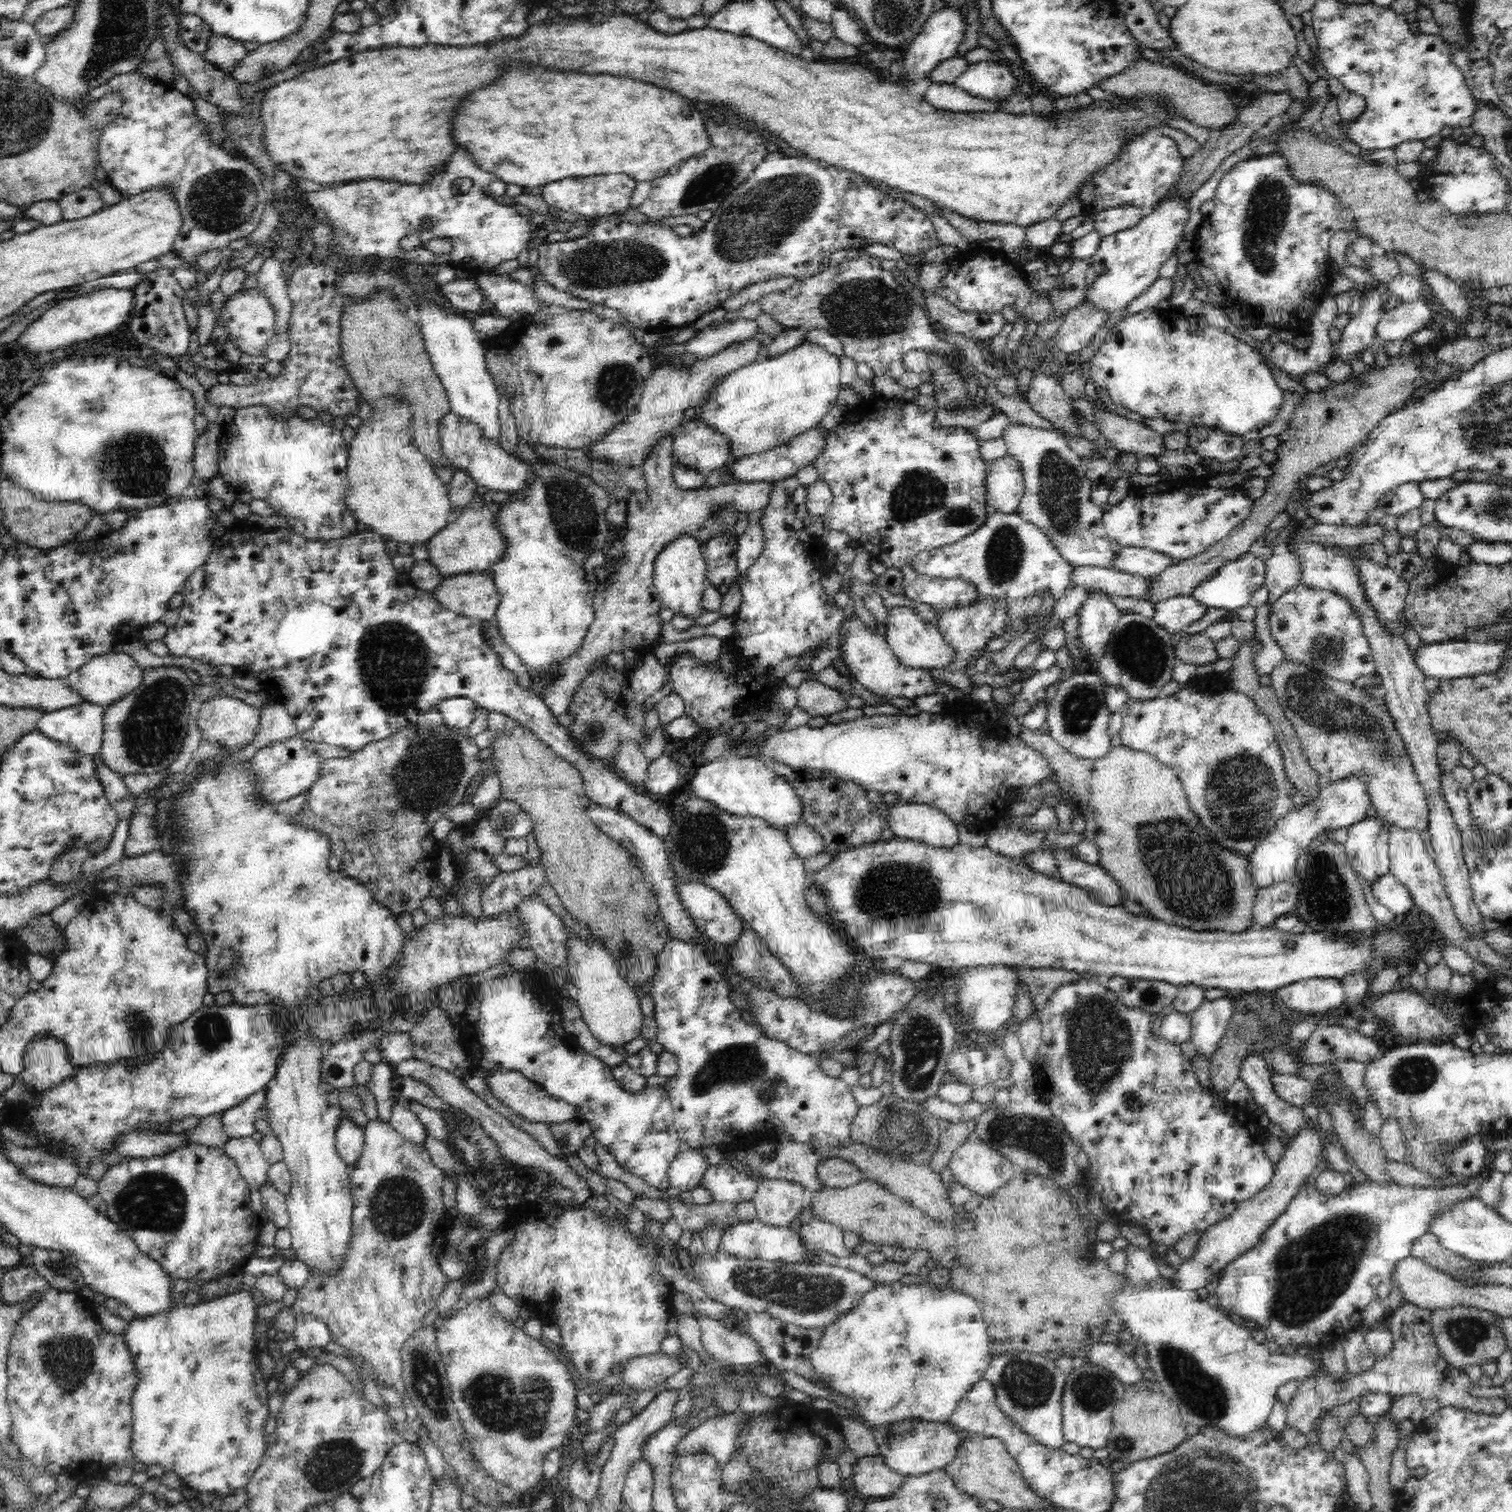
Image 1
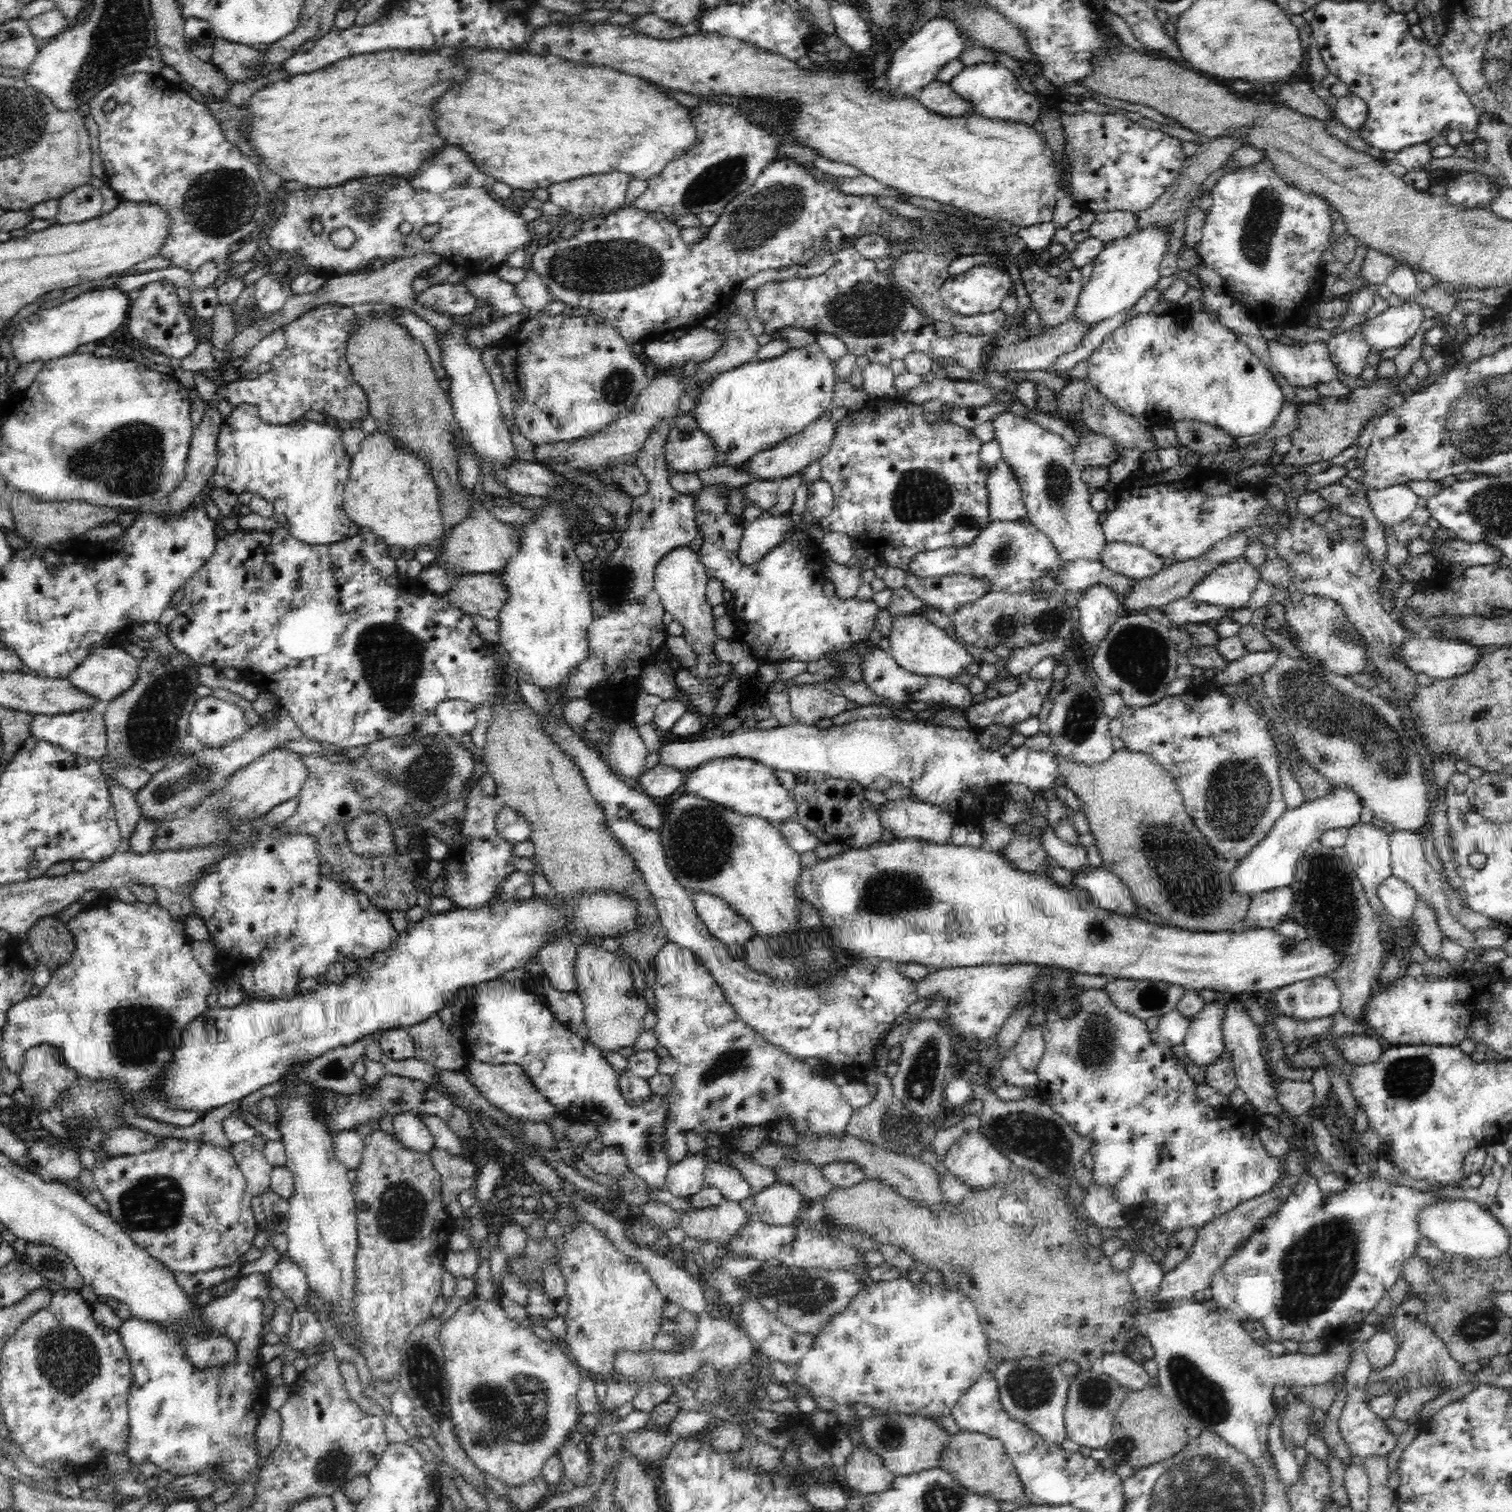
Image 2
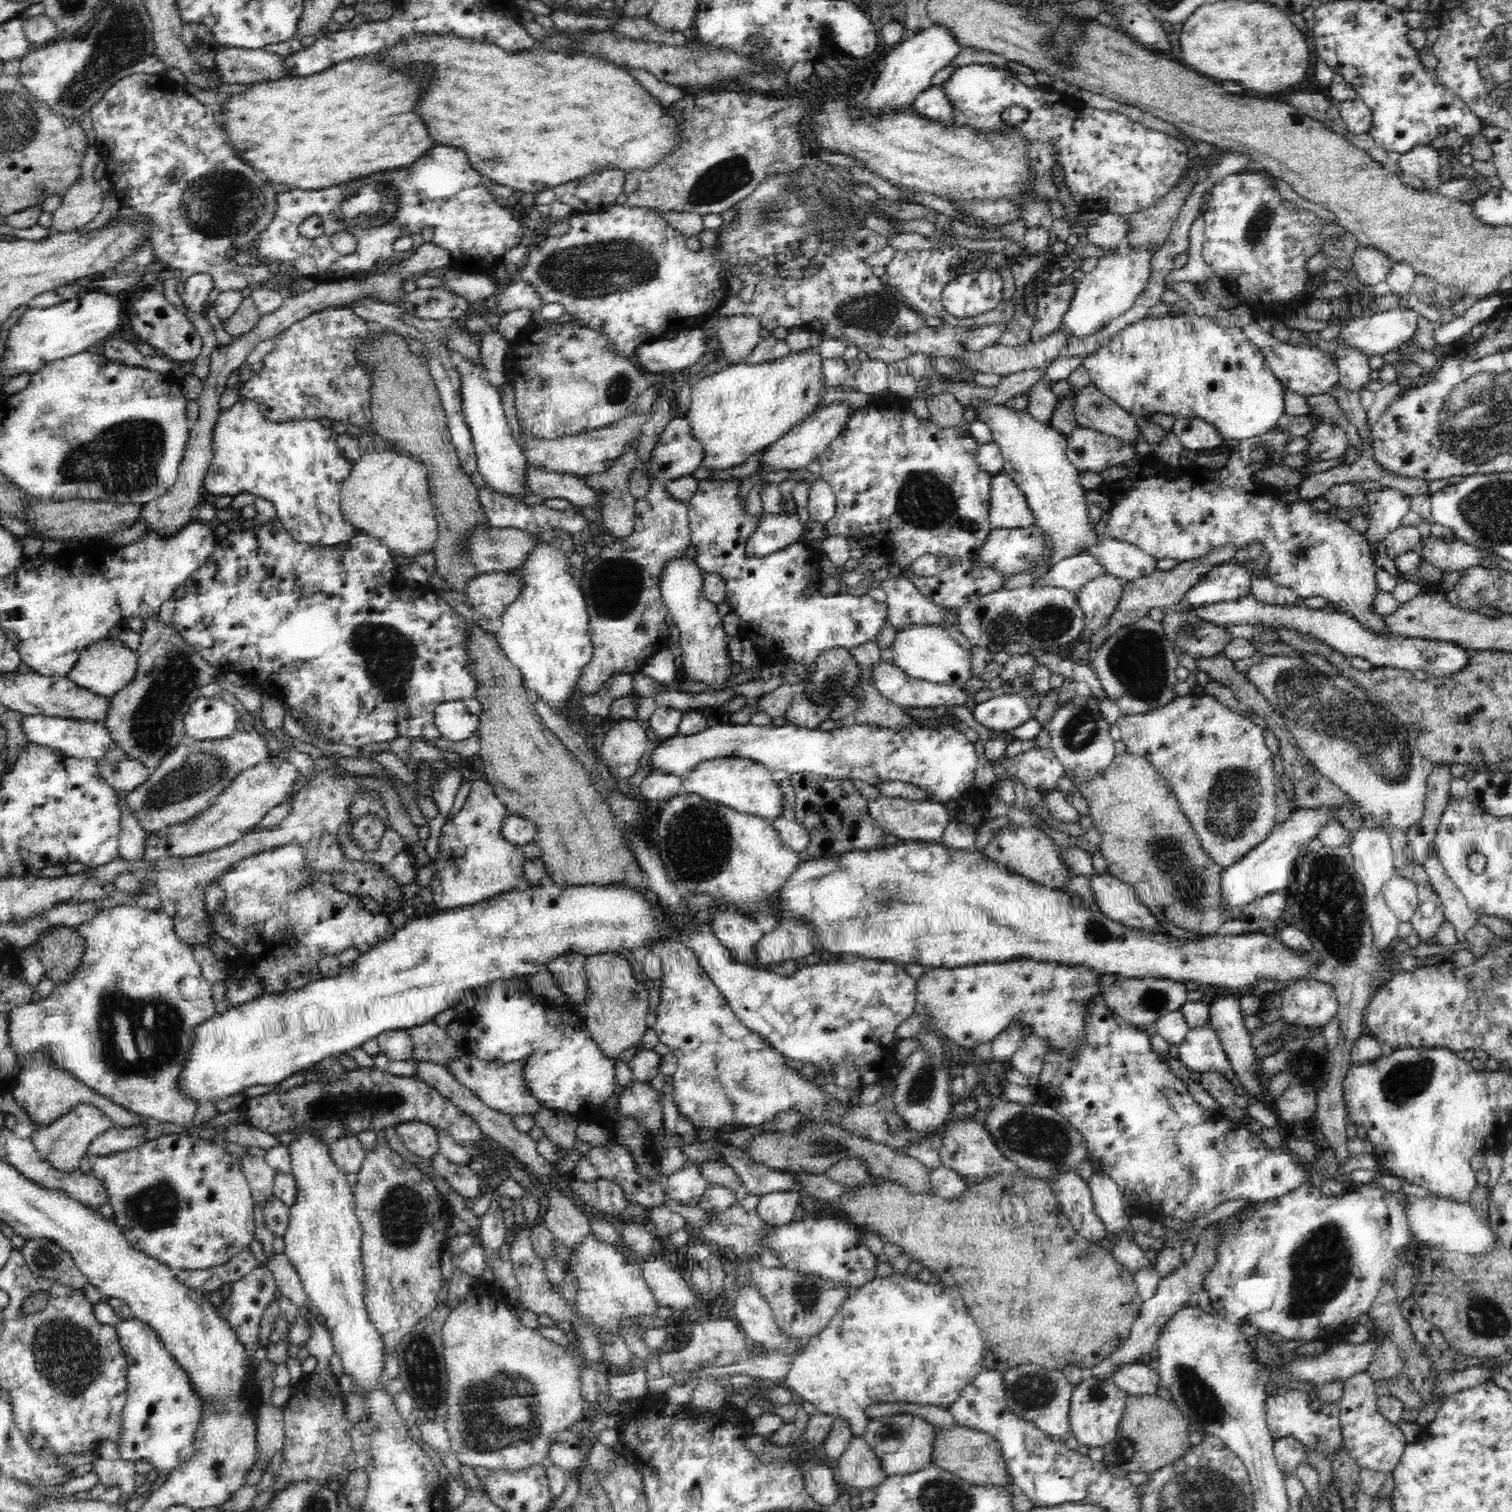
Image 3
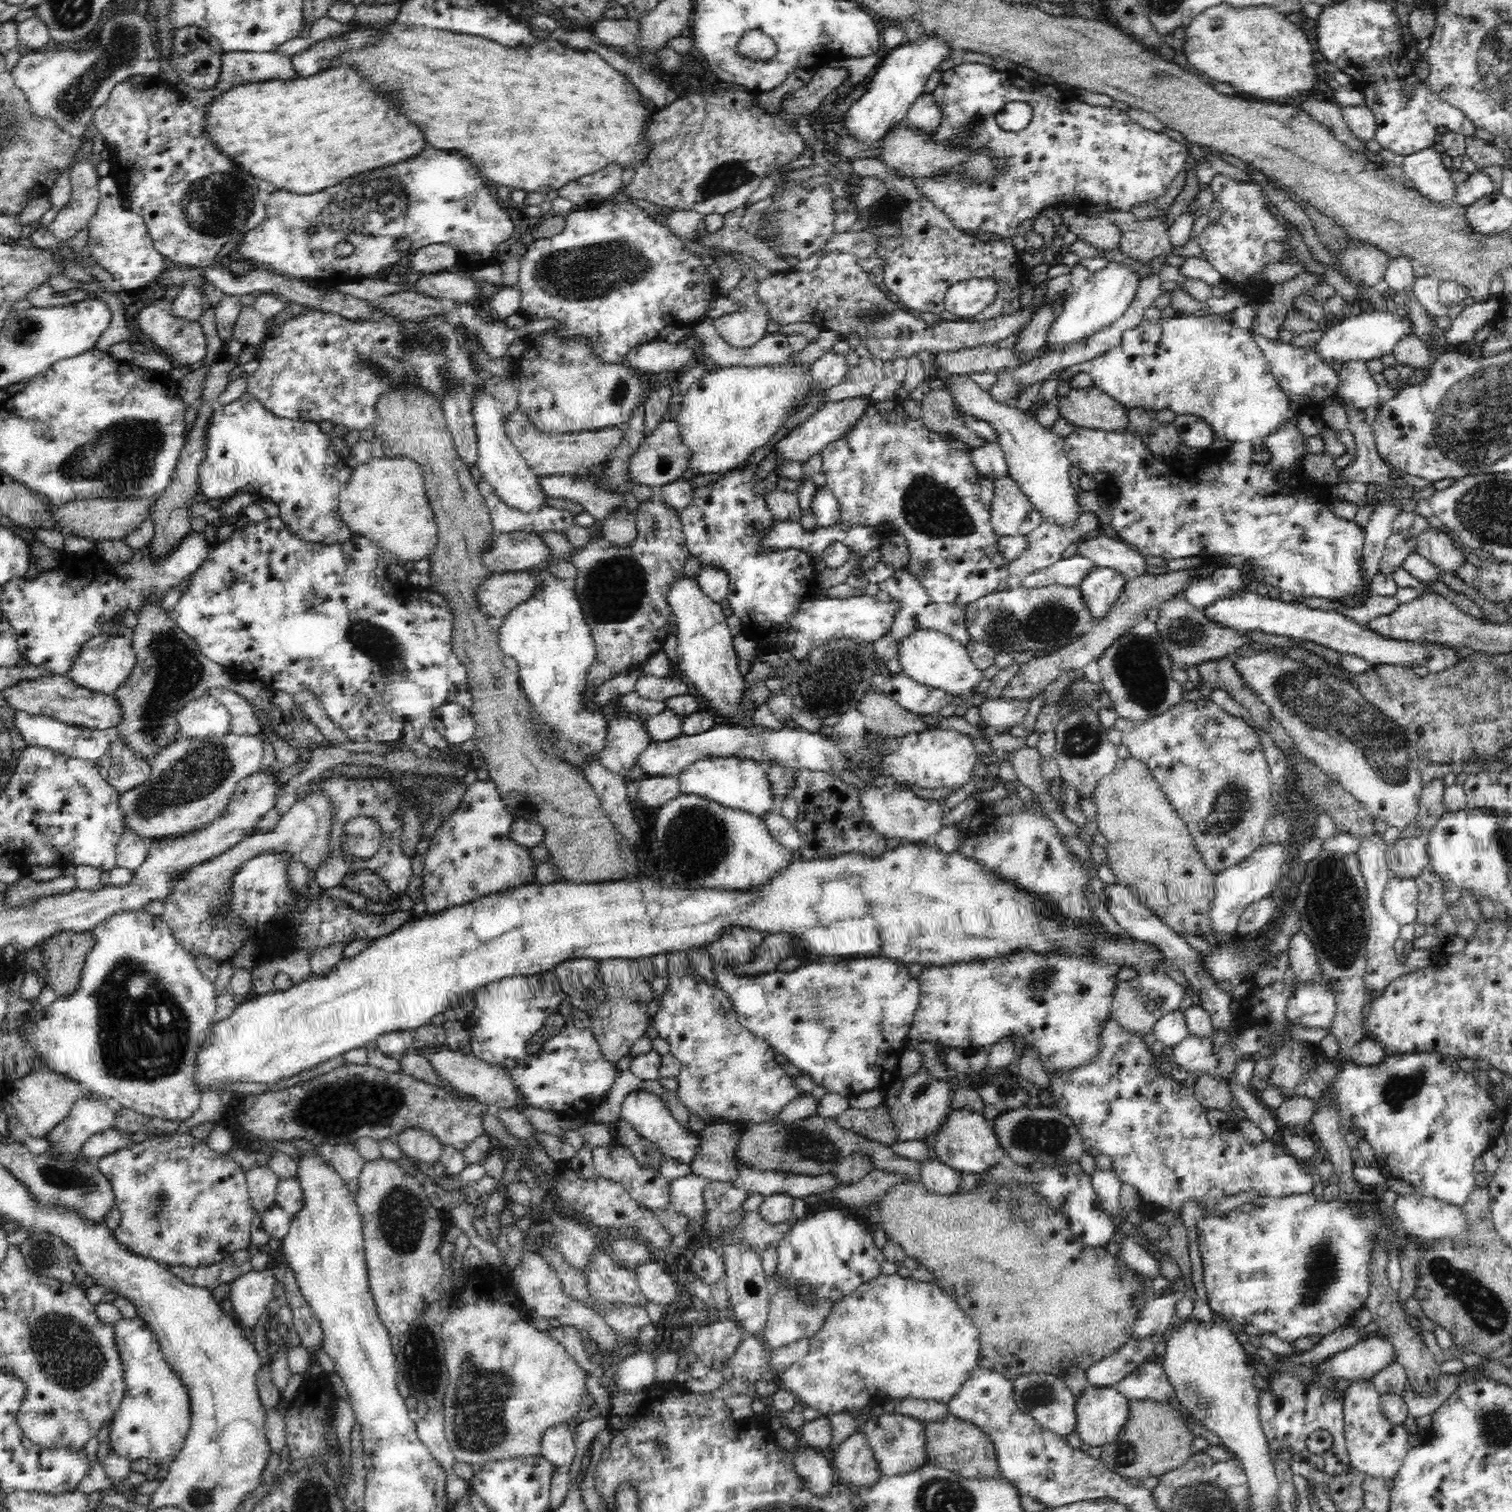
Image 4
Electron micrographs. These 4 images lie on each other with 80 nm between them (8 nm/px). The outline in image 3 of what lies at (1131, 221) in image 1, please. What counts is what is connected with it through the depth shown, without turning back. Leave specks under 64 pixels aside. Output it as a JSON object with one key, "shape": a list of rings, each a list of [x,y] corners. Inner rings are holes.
{"shape":[[[1101,213],[1089,222],[1087,227],[1088,242],[1092,242],[1102,250],[1114,250],[1127,235],[1128,219],[1118,213]]]}

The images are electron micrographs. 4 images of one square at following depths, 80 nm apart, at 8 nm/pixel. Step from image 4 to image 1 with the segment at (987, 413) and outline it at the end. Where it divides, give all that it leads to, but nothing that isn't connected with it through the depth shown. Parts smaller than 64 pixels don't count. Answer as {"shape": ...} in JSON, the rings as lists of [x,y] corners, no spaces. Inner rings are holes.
{"shape":[[[1010,422],[1010,426],[1004,430],[1002,440],[1006,441],[1006,454],[1018,461],[1022,469],[1024,494],[1018,503],[1017,510],[1026,522],[1036,525],[1054,543],[1061,557],[1074,566],[1097,566],[1098,568],[1112,568],[1111,559],[1118,550],[1119,544],[1107,537],[1104,526],[1103,514],[1100,506],[1094,504],[1091,499],[1093,484],[1086,478],[1086,465],[1078,457],[1068,441],[1056,431],[1035,428],[1022,423]]]}

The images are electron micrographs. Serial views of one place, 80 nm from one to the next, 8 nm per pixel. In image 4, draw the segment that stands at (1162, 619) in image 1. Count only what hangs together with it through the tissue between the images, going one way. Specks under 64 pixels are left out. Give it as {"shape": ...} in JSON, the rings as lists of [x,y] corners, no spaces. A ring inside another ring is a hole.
{"shape":[[[1243,590],[1230,598],[1212,602],[1203,608],[1203,611],[1212,622],[1217,622],[1229,629],[1242,632],[1258,630],[1266,634],[1296,638],[1300,641],[1312,641],[1342,654],[1360,656],[1372,665],[1396,663],[1412,667],[1414,664],[1421,664],[1428,669],[1429,673],[1438,674],[1458,664],[1458,651],[1454,647],[1436,644],[1407,644],[1406,641],[1387,640],[1386,637],[1378,636],[1378,633],[1371,632],[1370,629],[1358,624],[1352,618],[1336,611],[1308,607],[1301,600],[1294,603],[1282,602],[1273,595],[1260,596]]]}

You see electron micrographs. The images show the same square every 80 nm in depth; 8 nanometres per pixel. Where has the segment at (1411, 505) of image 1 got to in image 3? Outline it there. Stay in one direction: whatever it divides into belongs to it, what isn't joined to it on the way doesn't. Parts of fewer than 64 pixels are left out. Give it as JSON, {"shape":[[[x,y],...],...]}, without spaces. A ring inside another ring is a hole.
{"shape":[[[1360,483],[1361,489],[1366,493],[1369,500],[1369,510],[1366,514],[1369,519],[1369,528],[1365,533],[1366,542],[1370,545],[1370,550],[1374,556],[1377,556],[1377,544],[1386,539],[1396,528],[1399,528],[1402,518],[1410,512],[1410,495],[1403,493],[1401,490],[1392,487],[1382,487],[1380,490],[1368,490]]]}

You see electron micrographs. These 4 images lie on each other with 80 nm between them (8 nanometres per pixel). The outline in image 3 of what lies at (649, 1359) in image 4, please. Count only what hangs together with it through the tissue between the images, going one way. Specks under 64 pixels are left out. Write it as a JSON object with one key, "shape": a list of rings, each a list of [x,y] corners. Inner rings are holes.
{"shape":[[[642,1360],[641,1366],[628,1368],[619,1374],[608,1375],[606,1382],[606,1395],[614,1400],[634,1400],[646,1393],[646,1365]]]}

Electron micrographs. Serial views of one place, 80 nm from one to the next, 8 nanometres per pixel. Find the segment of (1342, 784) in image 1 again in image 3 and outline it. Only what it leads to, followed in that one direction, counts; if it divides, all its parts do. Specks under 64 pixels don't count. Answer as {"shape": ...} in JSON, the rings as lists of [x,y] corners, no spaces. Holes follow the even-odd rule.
{"shape":[[[1308,808],[1292,810],[1288,819],[1281,825],[1275,825],[1264,842],[1246,853],[1239,862],[1225,869],[1220,878],[1222,889],[1222,911],[1226,921],[1238,920],[1241,908],[1258,897],[1283,889],[1292,889],[1296,874],[1296,865],[1305,853],[1306,846],[1318,836],[1322,824],[1328,820],[1336,821],[1329,808]]]}

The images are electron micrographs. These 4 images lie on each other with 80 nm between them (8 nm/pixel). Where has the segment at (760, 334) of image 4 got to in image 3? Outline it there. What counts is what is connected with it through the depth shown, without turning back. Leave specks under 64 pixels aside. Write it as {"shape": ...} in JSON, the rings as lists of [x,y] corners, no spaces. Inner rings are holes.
{"shape":[[[752,315],[721,317],[718,323],[719,351],[728,365],[740,363],[760,342],[762,326]]]}

